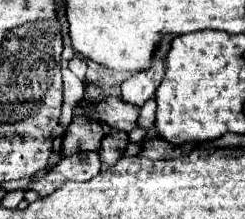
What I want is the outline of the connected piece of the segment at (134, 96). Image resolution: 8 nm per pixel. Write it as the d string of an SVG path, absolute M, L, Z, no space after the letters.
M168 35L160 45L158 53L156 53L156 61L154 61L154 67L150 67L148 71L140 71L140 73L134 73L130 79L126 79L122 83L122 101L130 103L130 105L136 105L136 107L142 107L148 99L154 97L162 77L164 77L164 55L168 53L168 43L172 41L172 37Z

